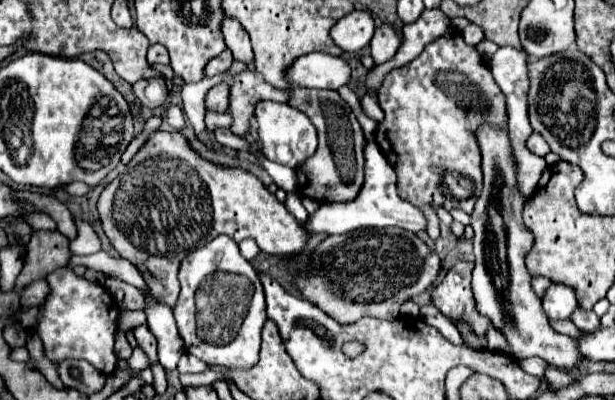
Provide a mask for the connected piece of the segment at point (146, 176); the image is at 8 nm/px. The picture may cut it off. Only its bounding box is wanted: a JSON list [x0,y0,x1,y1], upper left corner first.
[97,130,307,310]

